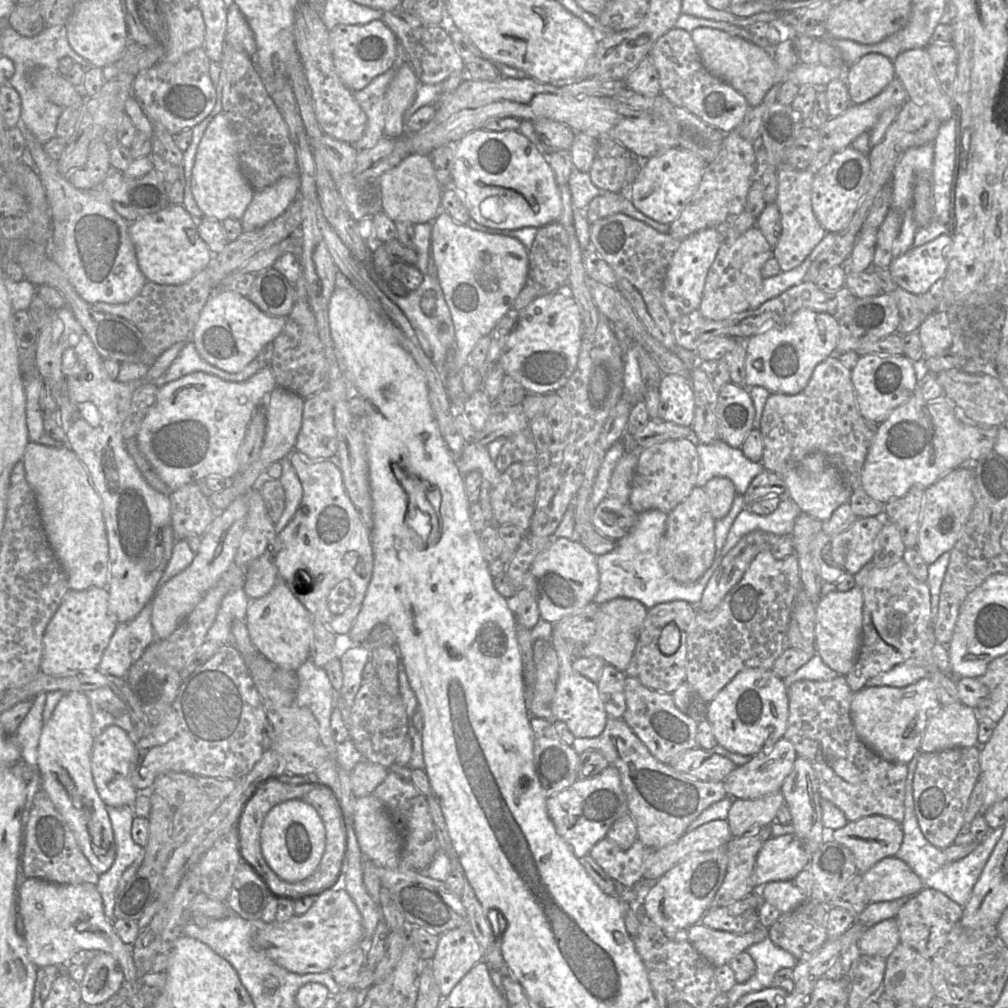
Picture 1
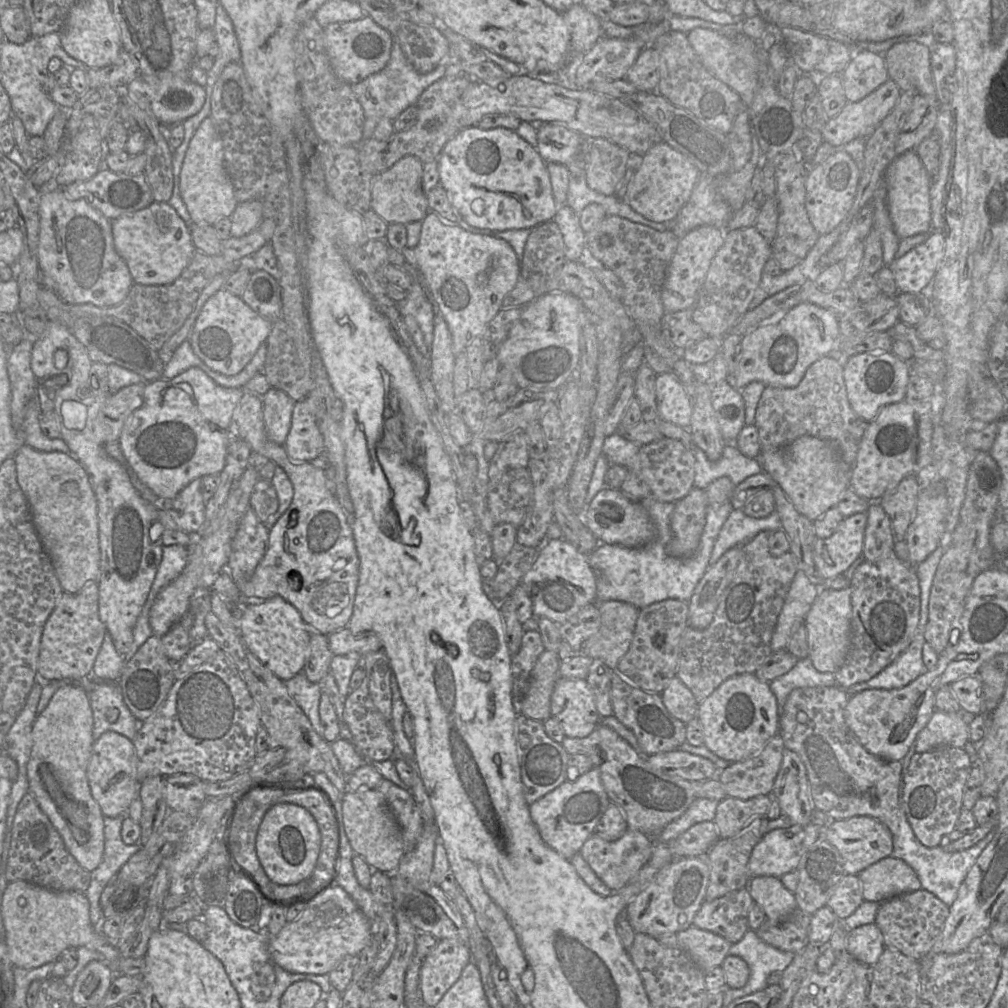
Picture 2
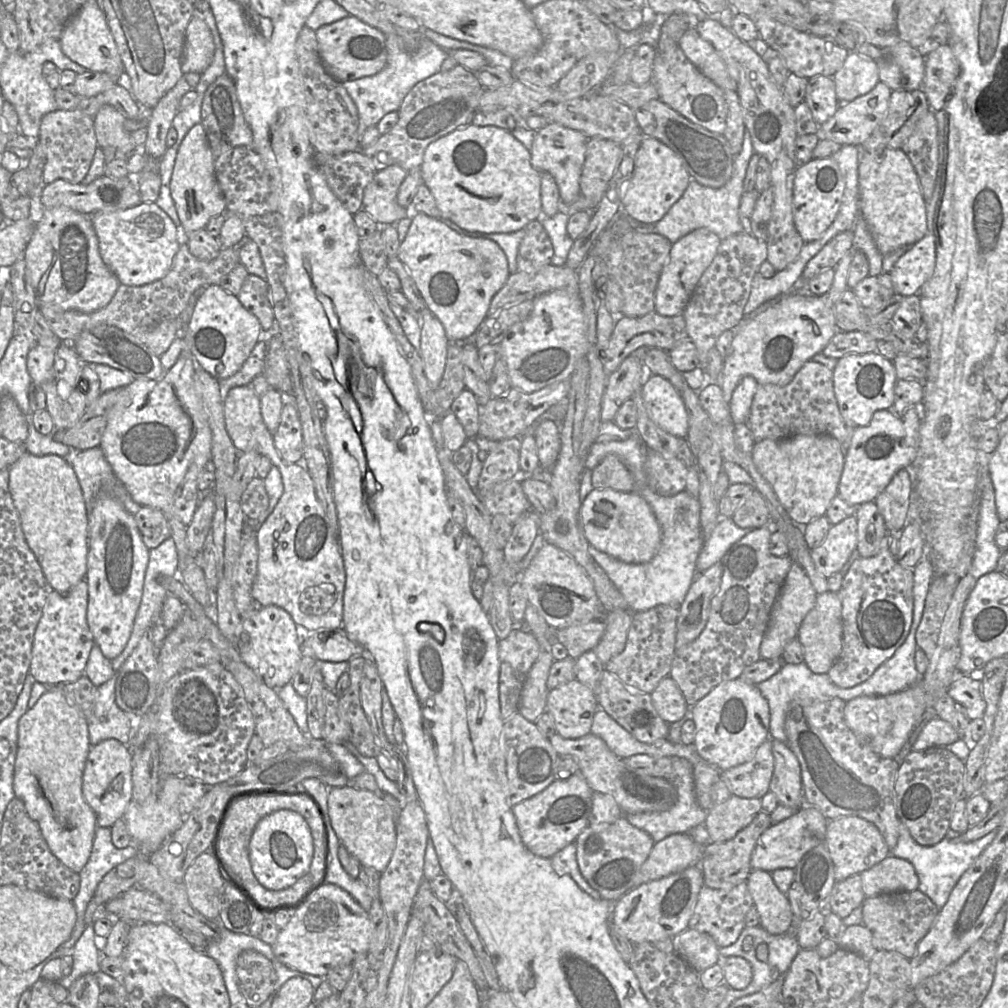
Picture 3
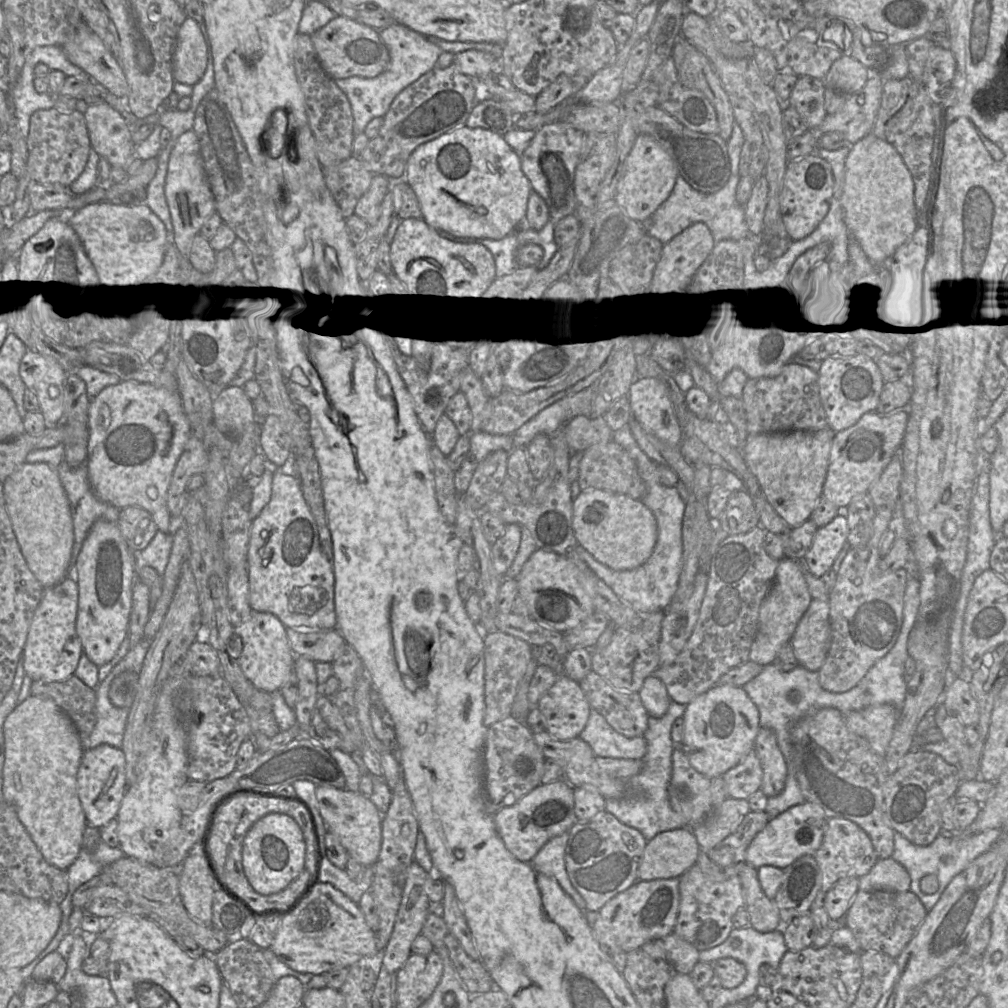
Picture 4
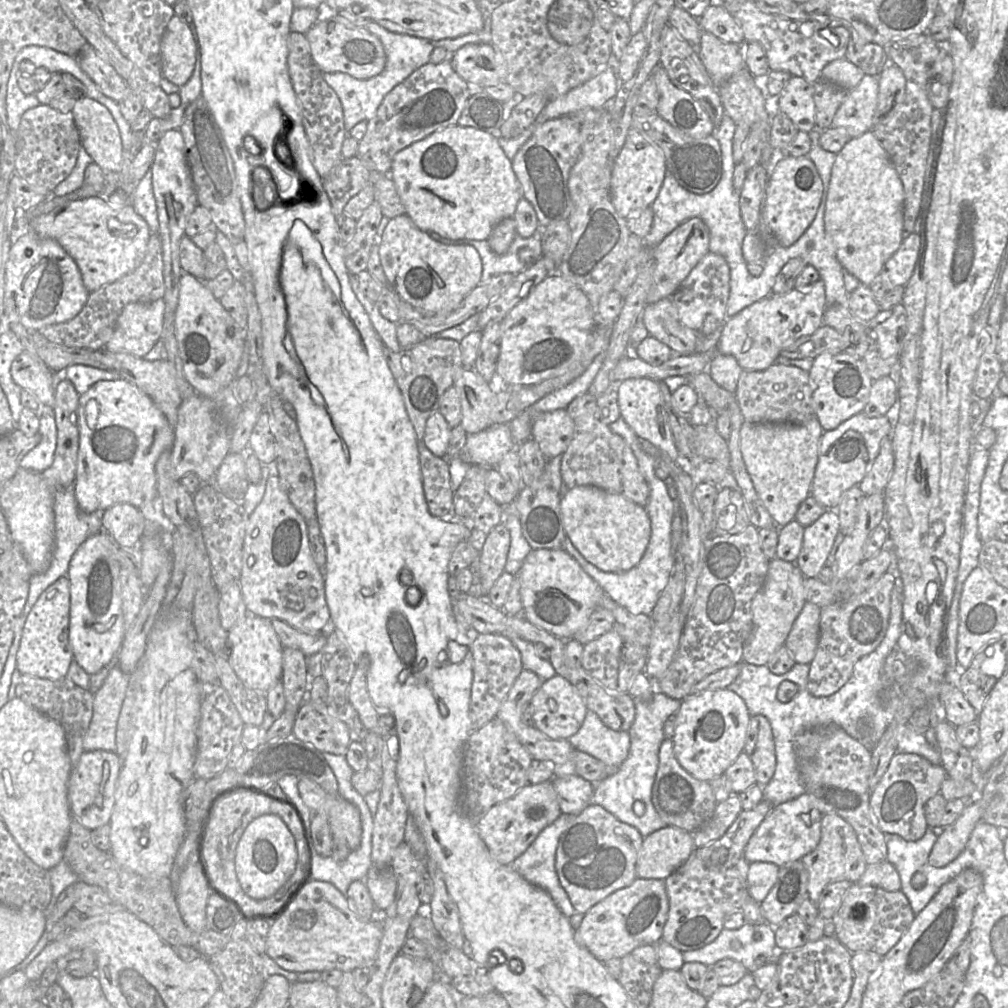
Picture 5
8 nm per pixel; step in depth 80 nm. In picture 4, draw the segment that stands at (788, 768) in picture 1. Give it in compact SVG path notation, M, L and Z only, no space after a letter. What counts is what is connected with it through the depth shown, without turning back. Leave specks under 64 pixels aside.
M754 751L722 775L730 797L748 799L761 789L763 771Z

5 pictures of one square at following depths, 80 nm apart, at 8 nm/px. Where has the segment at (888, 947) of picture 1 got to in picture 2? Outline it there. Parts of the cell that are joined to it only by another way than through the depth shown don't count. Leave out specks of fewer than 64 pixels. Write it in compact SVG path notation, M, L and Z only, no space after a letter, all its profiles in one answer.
M875 923L849 930L847 950L859 962L873 966L886 949L884 937Z

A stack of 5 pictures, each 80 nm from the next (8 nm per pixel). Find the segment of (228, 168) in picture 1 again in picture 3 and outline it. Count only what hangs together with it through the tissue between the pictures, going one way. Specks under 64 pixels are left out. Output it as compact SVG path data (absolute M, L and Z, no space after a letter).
M200 123L189 130L178 148L171 175L170 195L182 226L177 227L180 245L188 244L190 233L203 230L212 218L226 213L226 202L215 176L212 151Z

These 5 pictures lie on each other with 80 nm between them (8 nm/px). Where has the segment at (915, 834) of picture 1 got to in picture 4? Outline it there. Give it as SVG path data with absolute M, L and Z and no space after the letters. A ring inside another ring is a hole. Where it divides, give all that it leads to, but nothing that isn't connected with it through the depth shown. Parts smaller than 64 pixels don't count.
M942 828L940 835L929 845L927 846L921 846L916 845L910 842L906 837L904 837L901 833L895 832L894 833L894 848L891 857L899 862L901 865L905 867L907 872L910 875L911 878L911 884L910 884L910 890L911 892L915 893L924 907L927 911L930 911L935 904L938 902L938 900L941 897L941 894L945 890L945 888L948 886L948 884L951 882L951 880L959 874L961 871L963 871L965 868L968 867L968 865L973 862L979 855L986 852L990 849L990 847L997 841L997 839L1000 836L1001 830L997 828L991 828L988 830L985 830L980 833L953 833L954 836L943 836L943 831L946 831ZM927 875L934 875L938 880L938 889L935 893L927 894L924 893L920 888L920 880Z

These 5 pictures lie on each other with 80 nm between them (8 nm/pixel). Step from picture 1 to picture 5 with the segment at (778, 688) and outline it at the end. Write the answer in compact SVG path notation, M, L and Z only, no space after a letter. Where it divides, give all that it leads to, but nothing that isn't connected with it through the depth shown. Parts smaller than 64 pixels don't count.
M728 688L690 694L676 713L671 739L676 759L698 780L709 782L721 776L743 753L750 717L744 700Z

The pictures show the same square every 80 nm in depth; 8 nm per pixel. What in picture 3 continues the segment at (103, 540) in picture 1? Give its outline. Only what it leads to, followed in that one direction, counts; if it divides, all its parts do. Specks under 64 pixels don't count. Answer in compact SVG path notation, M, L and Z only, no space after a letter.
M26 452L9 468L9 491L19 513L25 540L39 562L52 590L68 592L85 579L89 538L89 507L73 467L57 455L34 456Z

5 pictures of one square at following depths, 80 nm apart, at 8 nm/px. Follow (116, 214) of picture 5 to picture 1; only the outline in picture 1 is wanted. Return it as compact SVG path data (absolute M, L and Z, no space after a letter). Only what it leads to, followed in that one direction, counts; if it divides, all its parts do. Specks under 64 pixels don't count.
M170 203L166 208L130 222L129 234L135 247L139 269L149 282L162 285L180 285L191 280L206 268L214 258L207 244L197 232L197 225L183 205Z

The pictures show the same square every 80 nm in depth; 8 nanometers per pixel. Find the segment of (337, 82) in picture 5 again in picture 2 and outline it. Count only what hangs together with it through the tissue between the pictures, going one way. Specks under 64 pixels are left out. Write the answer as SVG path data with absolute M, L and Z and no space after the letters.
M393 43L390 59L386 66L363 81L351 85L351 90L364 113L363 135L360 143L372 138L377 124L382 119L395 120L408 107L416 105L424 90L444 77L446 66L452 60L452 55L450 54L450 56L443 58L440 65L430 73L419 74L408 61L400 46Z

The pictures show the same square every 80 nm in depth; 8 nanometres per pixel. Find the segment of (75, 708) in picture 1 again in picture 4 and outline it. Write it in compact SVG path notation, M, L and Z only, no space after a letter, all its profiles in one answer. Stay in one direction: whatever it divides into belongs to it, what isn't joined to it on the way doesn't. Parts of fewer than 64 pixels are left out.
M30 695L19 703L3 724L5 761L2 792L4 802L13 805L21 823L45 860L66 870L82 850L83 833L88 825L77 791L77 772L85 751L71 719L52 700Z

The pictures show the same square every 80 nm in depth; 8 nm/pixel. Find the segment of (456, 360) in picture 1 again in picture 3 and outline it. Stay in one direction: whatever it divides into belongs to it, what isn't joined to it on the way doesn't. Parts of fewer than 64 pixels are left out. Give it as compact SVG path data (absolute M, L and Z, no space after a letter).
M423 213L411 219L397 257L408 269L426 307L442 323L453 343L476 333L488 317L492 298L511 275L506 254L496 242L460 235L441 218Z

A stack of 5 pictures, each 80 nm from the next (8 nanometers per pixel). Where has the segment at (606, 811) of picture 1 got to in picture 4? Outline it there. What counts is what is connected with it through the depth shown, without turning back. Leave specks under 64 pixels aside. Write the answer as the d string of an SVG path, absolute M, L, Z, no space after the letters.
M563 779L540 784L513 805L502 807L494 813L496 830L507 850L517 860L530 863L550 839L568 833L578 821L573 792L574 787Z

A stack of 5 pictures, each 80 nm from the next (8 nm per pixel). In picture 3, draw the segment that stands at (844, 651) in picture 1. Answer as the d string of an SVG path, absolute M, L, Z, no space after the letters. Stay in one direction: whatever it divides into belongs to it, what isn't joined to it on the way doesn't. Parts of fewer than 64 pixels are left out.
M837 592L818 594L814 607L803 619L797 633L804 650L804 663L817 674L825 674L838 658L842 649L842 604Z

